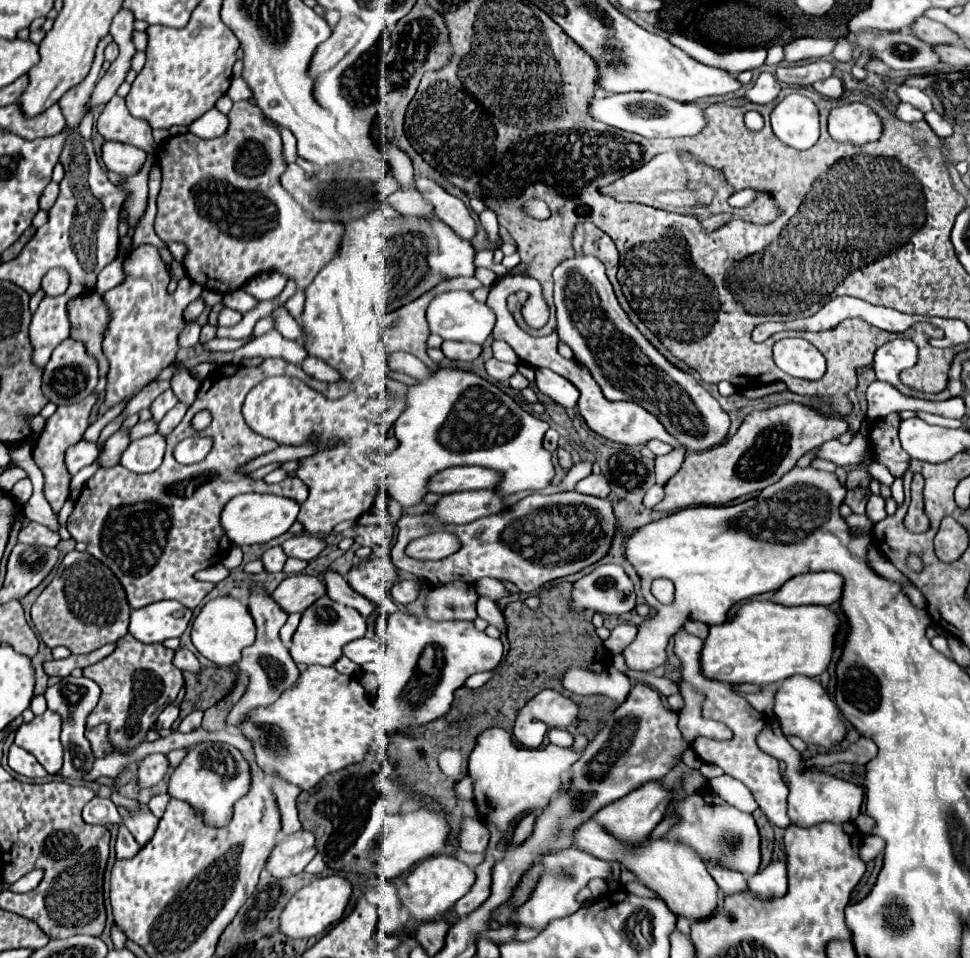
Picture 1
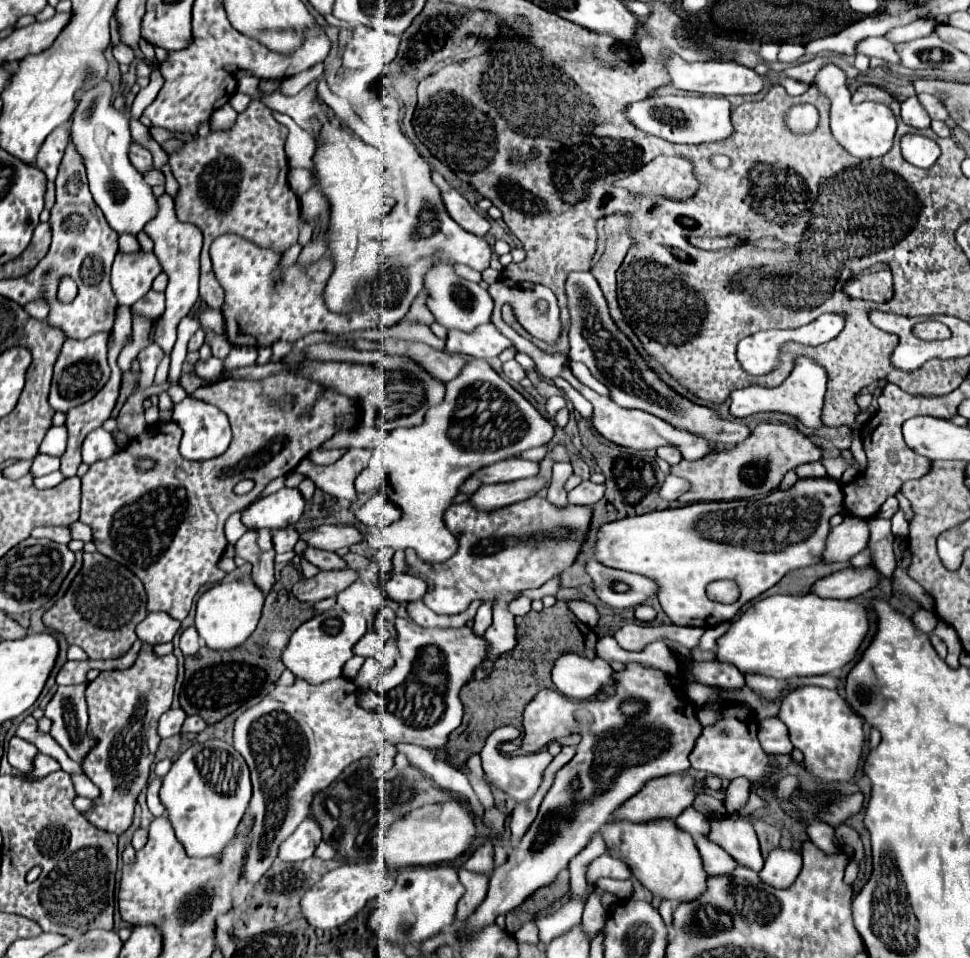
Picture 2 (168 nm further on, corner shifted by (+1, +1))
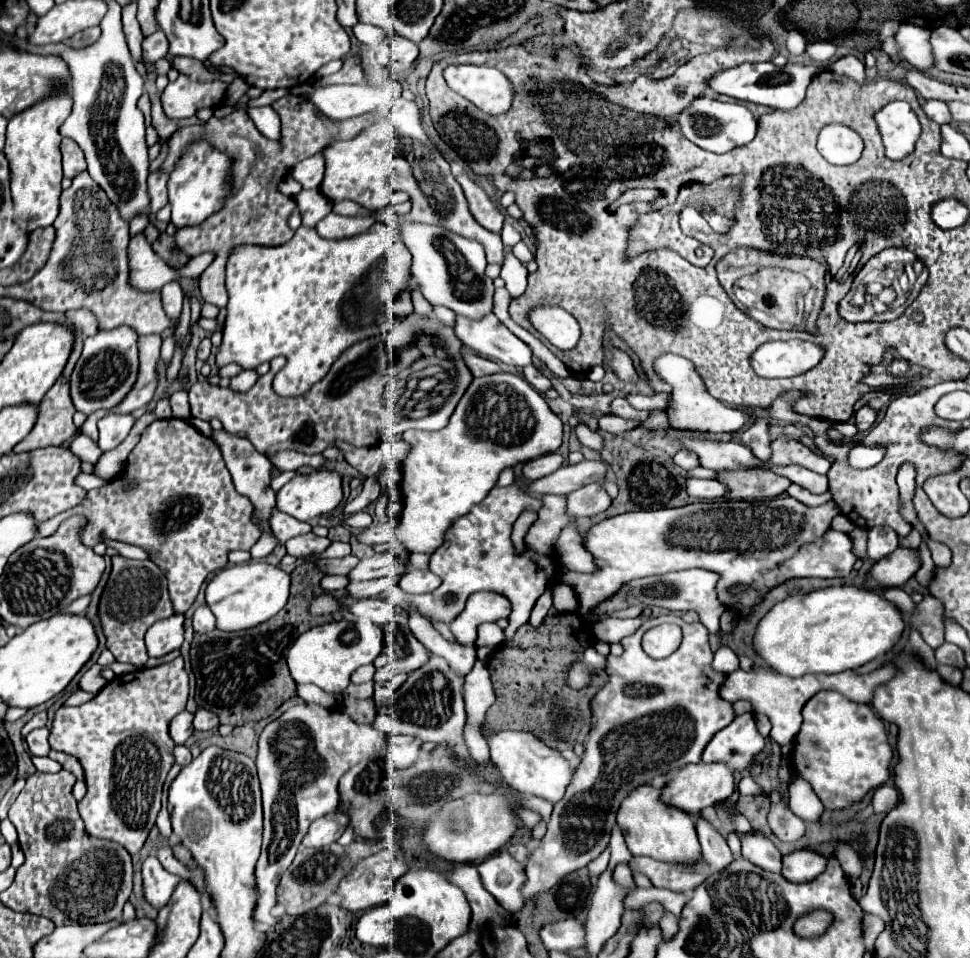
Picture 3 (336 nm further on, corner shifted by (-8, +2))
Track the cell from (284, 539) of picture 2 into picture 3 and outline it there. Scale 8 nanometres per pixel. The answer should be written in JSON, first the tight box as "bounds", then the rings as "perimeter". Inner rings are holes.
{"bounds":[270,507,312,543],"perimeter":[[[274,507],[272,515],[270,515],[270,527],[272,527],[274,535],[280,539],[280,543],[284,543],[288,537],[304,535],[304,533],[308,533],[312,529],[308,523],[296,521],[288,513],[282,513],[278,507]]]}

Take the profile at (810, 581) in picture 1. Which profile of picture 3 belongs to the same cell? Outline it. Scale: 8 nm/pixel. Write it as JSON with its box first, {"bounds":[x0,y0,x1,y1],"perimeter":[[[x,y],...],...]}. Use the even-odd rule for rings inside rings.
{"bounds":[870,547,922,587],"perimeter":[[[898,547],[888,557],[880,559],[870,569],[872,585],[878,587],[900,587],[904,585],[922,565],[920,549],[904,549]]]}

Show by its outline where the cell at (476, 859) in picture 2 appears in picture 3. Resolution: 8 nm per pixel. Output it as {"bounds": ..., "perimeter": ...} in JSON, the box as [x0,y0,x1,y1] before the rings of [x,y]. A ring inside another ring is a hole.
{"bounds":[478,849,526,913],"perimeter":[[[502,849],[488,857],[486,861],[478,863],[478,871],[484,887],[508,913],[516,913],[522,909],[524,905],[522,887],[526,883],[522,863],[518,863]]]}

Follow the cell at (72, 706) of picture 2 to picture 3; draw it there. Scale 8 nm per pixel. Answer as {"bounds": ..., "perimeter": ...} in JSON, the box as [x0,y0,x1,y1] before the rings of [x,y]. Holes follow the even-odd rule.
{"bounds":[66,689,94,707],"perimeter":[[[78,689],[74,695],[70,695],[70,697],[66,699],[66,705],[70,705],[70,707],[76,707],[76,705],[82,705],[82,703],[90,701],[92,697],[94,697],[94,693],[88,693],[88,691],[82,691],[82,689]]]}

